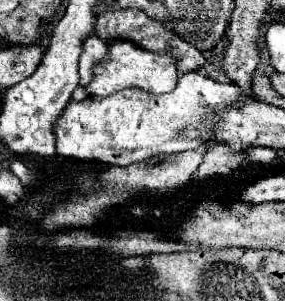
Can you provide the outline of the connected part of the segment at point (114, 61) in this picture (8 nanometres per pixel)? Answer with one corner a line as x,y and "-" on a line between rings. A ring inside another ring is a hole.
115,40
107,44
107,64
99,64
99,68
95,68
95,80
91,80
91,84
87,86
87,92
91,96
103,98
125,88
139,88
149,92
151,96
161,96
175,88
177,78
179,78
177,60
171,52
157,54
157,52
139,48
129,40

